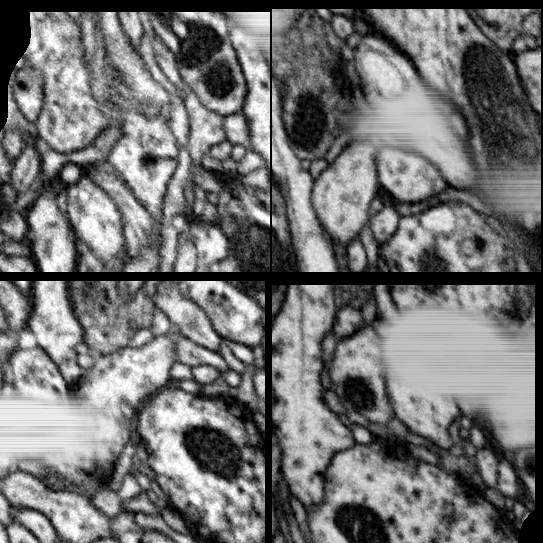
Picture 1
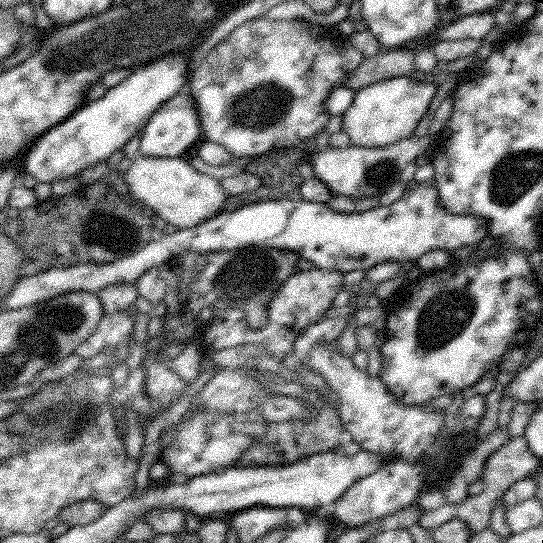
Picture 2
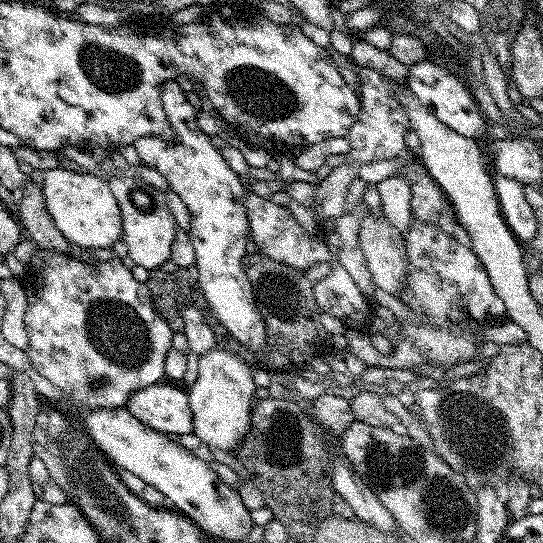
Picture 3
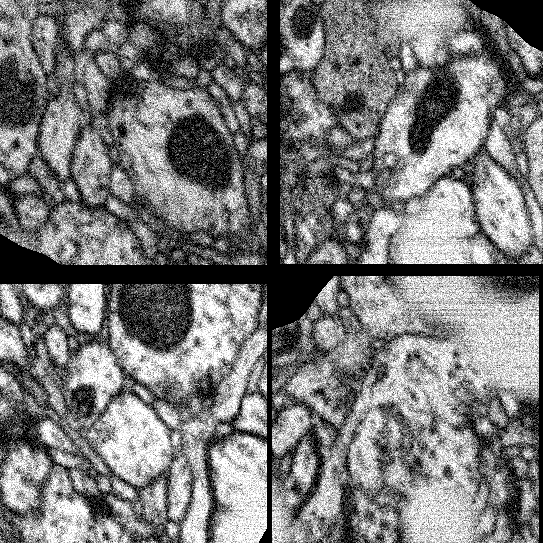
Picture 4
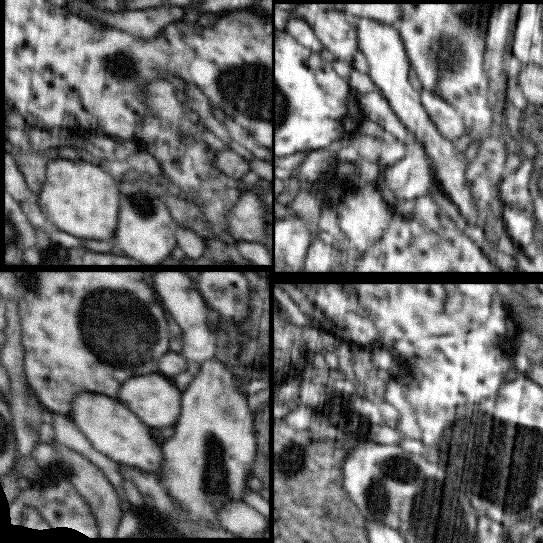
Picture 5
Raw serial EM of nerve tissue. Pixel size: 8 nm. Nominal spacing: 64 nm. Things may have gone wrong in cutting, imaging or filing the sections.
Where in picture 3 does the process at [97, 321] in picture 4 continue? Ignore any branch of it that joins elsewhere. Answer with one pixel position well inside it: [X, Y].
[200, 338]

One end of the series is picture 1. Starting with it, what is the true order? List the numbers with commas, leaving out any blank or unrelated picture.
1, 2, 3, 5, 4

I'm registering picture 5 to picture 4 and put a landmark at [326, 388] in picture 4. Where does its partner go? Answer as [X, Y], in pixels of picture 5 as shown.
[538, 312]

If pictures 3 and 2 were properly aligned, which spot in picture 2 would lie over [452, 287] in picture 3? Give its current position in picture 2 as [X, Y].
[203, 439]

